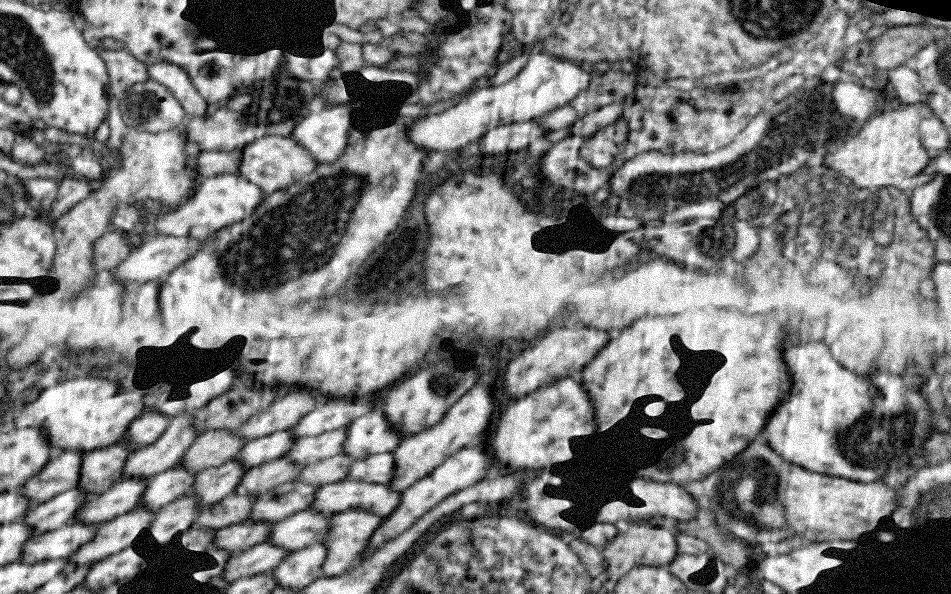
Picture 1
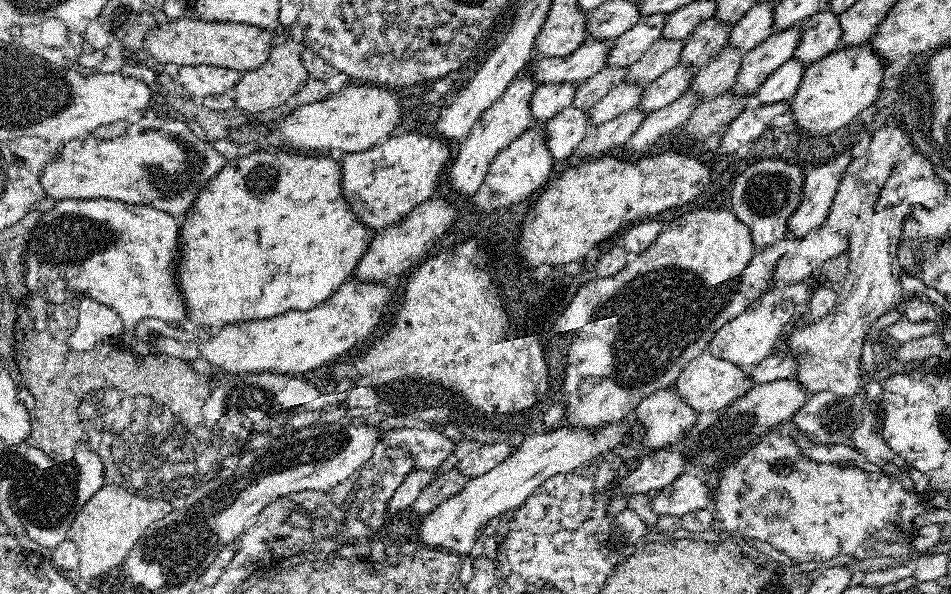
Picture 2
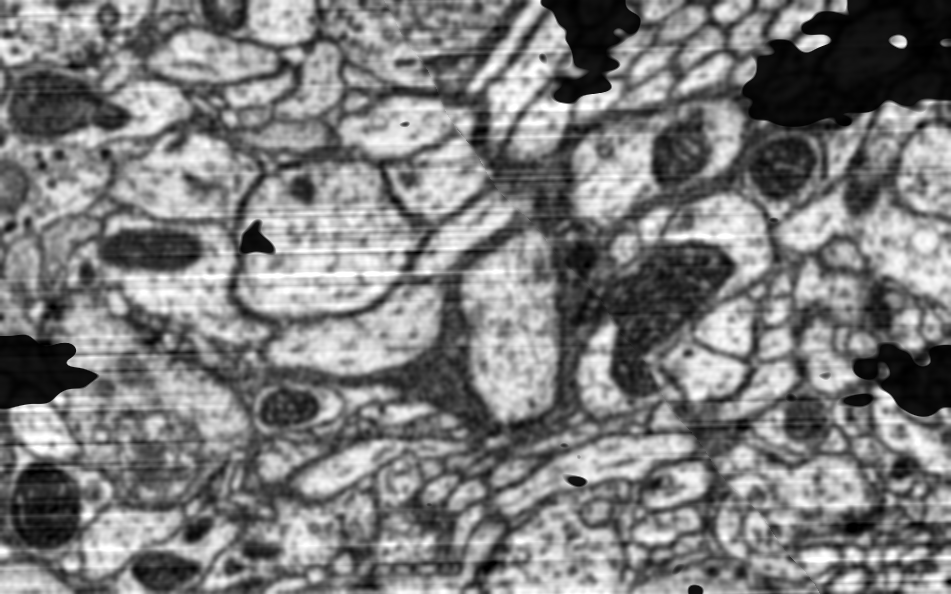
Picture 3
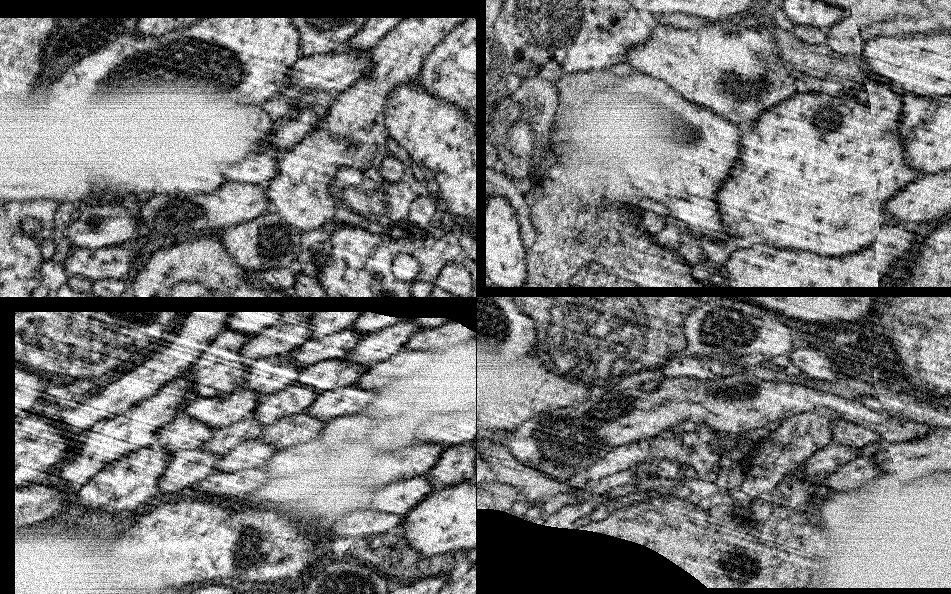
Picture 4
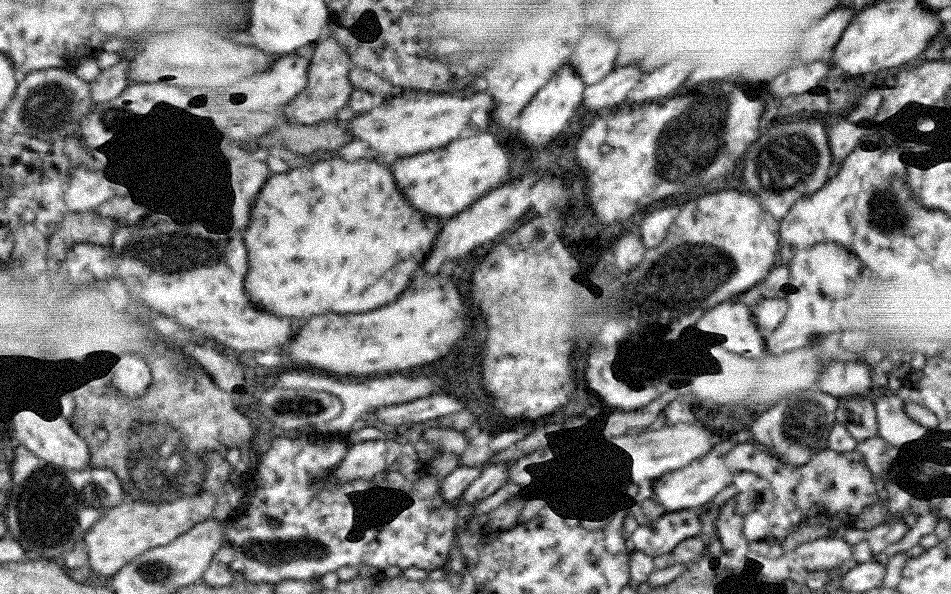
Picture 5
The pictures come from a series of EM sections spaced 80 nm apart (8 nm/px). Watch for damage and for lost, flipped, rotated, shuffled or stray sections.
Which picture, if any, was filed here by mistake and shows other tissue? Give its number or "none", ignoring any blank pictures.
none

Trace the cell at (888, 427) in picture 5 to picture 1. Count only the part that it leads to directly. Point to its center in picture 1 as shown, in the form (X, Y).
(64, 85)

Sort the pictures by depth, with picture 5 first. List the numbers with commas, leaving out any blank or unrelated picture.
5, 3, 4, 2, 1

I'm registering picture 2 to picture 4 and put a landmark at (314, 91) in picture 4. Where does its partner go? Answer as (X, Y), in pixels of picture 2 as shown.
(821, 265)

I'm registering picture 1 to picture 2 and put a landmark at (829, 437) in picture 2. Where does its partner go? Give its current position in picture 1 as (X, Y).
(157, 85)

